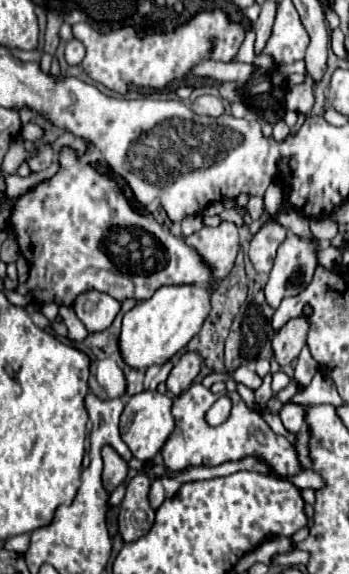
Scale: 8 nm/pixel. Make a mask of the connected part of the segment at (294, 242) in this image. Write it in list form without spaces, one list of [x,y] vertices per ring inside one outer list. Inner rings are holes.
[[[287,233],[277,249],[275,265],[265,287],[265,297],[273,309],[277,309],[283,297],[295,297],[309,285],[319,265],[317,249],[319,245],[313,239]]]

